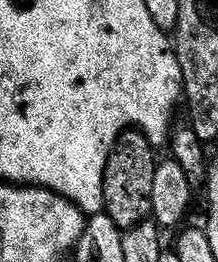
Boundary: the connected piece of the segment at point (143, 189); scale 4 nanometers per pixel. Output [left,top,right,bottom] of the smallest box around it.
[103,131,159,231]

